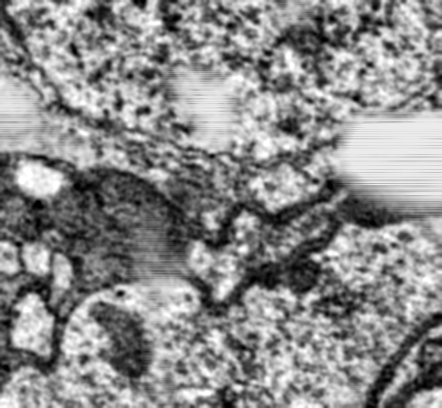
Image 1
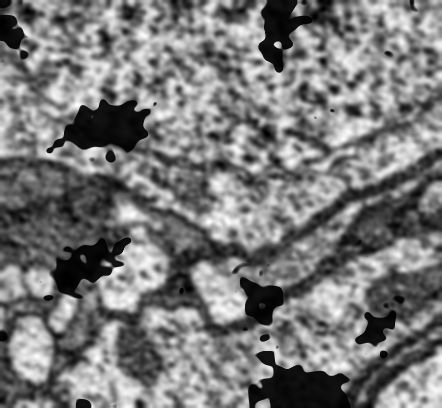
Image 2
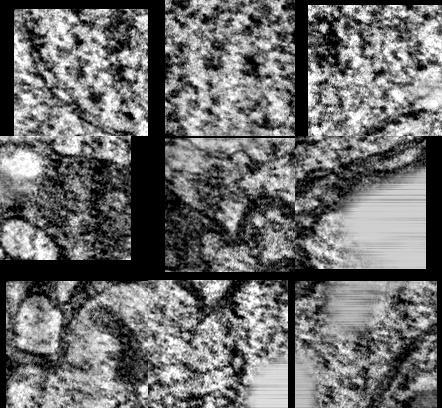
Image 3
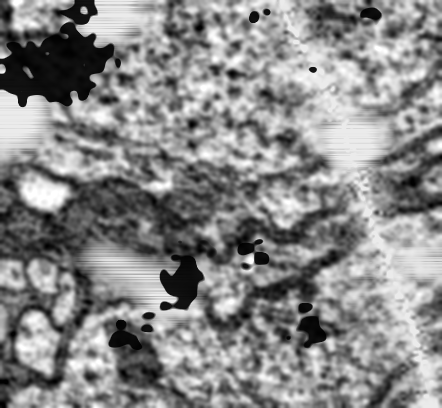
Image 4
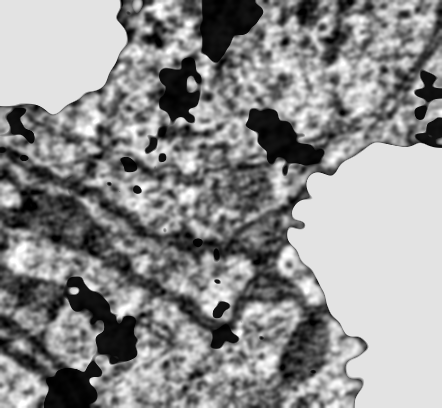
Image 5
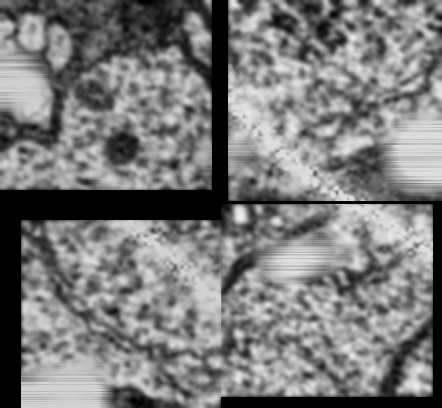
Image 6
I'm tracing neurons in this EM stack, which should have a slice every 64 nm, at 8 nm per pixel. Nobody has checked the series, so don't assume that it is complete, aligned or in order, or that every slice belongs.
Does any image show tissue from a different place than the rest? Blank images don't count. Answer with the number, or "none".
none

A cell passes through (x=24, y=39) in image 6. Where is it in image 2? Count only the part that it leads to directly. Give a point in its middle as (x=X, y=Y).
(x=42, y=283)

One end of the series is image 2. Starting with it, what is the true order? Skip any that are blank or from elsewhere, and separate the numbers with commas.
2, 5, 4, 1, 3, 6

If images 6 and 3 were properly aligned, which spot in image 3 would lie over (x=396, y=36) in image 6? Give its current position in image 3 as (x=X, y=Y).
(x=410, y=49)

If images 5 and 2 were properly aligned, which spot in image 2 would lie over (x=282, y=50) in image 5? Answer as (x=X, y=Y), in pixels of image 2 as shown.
(x=159, y=50)

